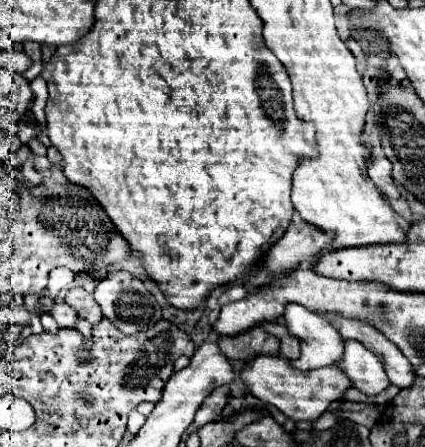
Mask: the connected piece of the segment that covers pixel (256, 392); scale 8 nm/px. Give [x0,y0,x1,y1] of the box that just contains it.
[240,355,352,421]

